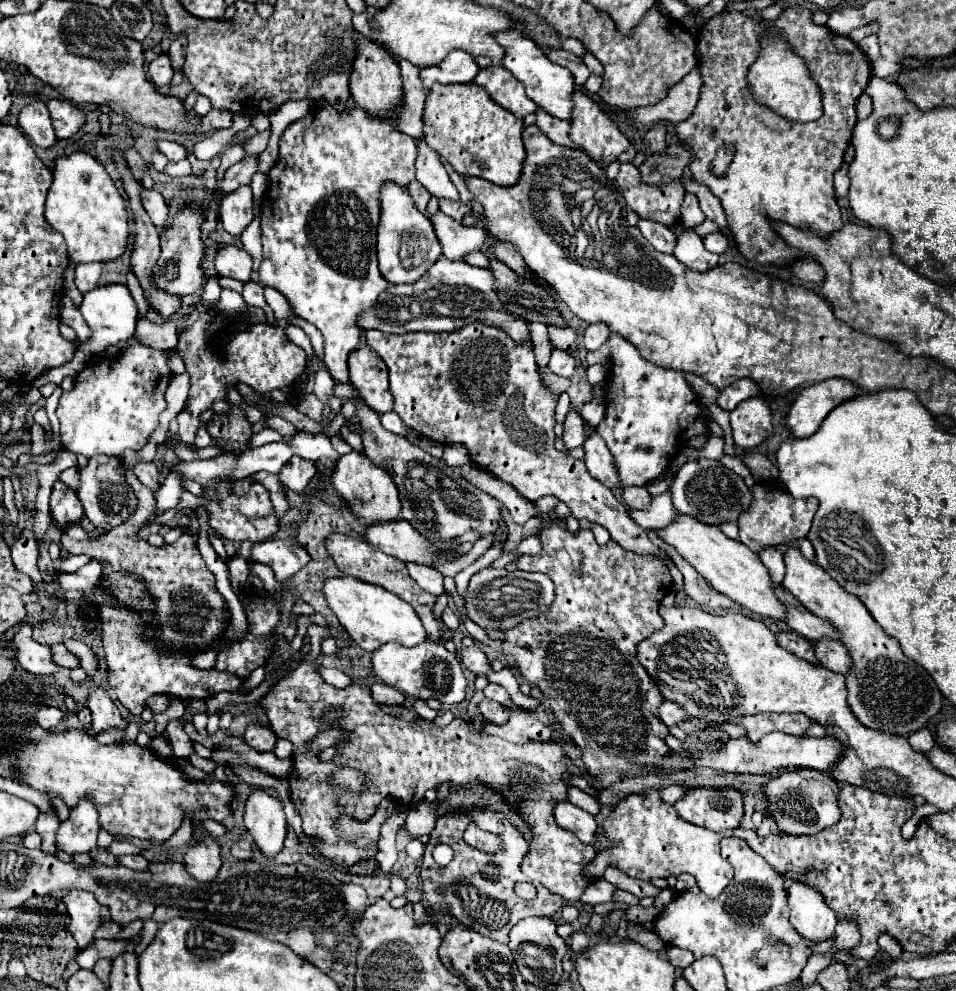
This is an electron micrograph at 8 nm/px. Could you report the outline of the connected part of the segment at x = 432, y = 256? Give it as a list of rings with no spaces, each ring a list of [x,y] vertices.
[[[386,182],[382,186],[382,216],[378,226],[378,244],[376,244],[376,256],[378,256],[378,268],[384,280],[390,284],[400,282],[416,282],[436,258],[440,258],[442,250],[440,244],[436,244],[436,234],[432,230],[432,224],[428,222],[428,216],[424,212],[418,212],[412,204],[412,198],[404,186],[396,186],[392,182]]]

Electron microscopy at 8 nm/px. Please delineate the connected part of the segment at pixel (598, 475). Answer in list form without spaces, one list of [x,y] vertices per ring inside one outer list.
[[[592,432],[584,442],[584,464],[598,482],[616,490],[620,488],[620,480],[612,462],[612,454],[606,450],[606,442],[600,438],[598,432]]]

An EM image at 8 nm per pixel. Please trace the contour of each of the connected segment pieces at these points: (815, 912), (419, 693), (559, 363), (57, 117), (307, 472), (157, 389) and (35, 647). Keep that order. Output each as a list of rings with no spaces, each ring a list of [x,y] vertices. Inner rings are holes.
[[[792,882],[788,890],[788,906],[790,924],[800,936],[812,942],[824,942],[834,936],[834,928],[838,922],[836,914],[810,886]]]
[[[426,640],[426,642],[420,642],[418,646],[408,648],[408,646],[402,646],[400,642],[388,642],[372,654],[372,664],[374,664],[372,668],[374,668],[376,676],[384,684],[394,686],[396,690],[404,692],[406,696],[414,696],[414,698],[422,698],[422,700],[436,698],[448,706],[464,700],[466,678],[464,678],[462,666],[460,666],[458,658],[444,648],[444,644]]]
[[[554,350],[552,356],[550,356],[550,364],[548,364],[548,368],[550,368],[554,374],[558,374],[558,376],[566,376],[566,378],[570,378],[570,376],[574,374],[576,360],[574,360],[568,352],[564,352],[564,350]]]
[[[50,100],[48,110],[52,116],[56,136],[60,140],[70,138],[84,126],[84,112],[68,100]]]
[[[292,458],[292,462],[288,462],[288,466],[284,466],[284,470],[280,472],[280,482],[296,494],[306,494],[308,482],[314,478],[316,468],[318,468],[316,462],[304,458]]]
[[[130,338],[130,346],[118,358],[102,358],[86,366],[70,392],[62,392],[56,416],[60,420],[60,440],[70,452],[92,458],[94,454],[120,456],[128,450],[142,450],[152,430],[158,426],[158,414],[166,408],[164,392],[170,384],[166,366],[168,350],[158,352]]]
[[[24,622],[20,630],[12,638],[16,650],[16,662],[34,676],[52,676],[58,666],[52,662],[52,654],[48,646],[34,642],[30,622]]]

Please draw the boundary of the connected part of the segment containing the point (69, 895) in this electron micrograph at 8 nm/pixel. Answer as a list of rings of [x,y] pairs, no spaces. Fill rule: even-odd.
[[[70,890],[62,896],[70,916],[70,932],[78,942],[78,948],[84,950],[92,940],[94,932],[100,928],[100,904],[86,890]]]

